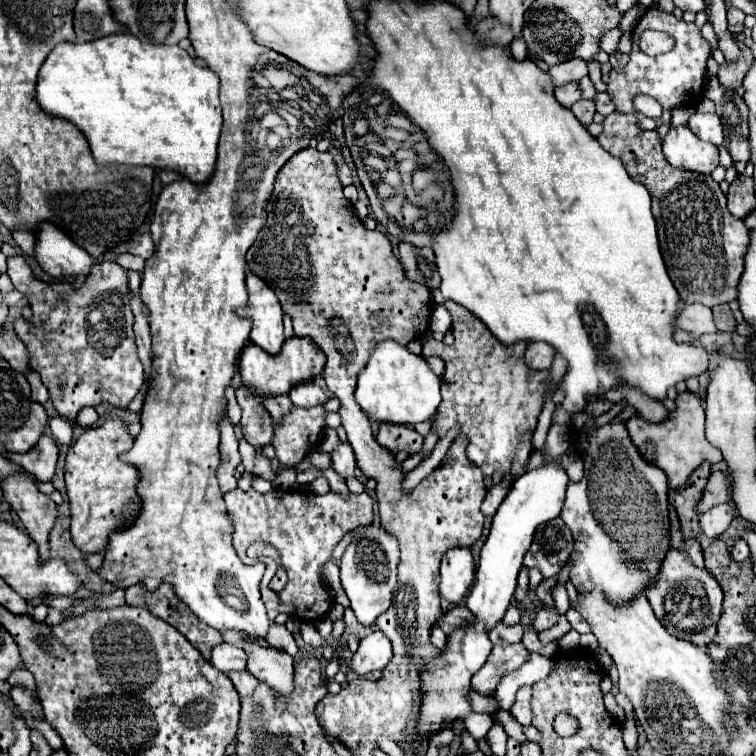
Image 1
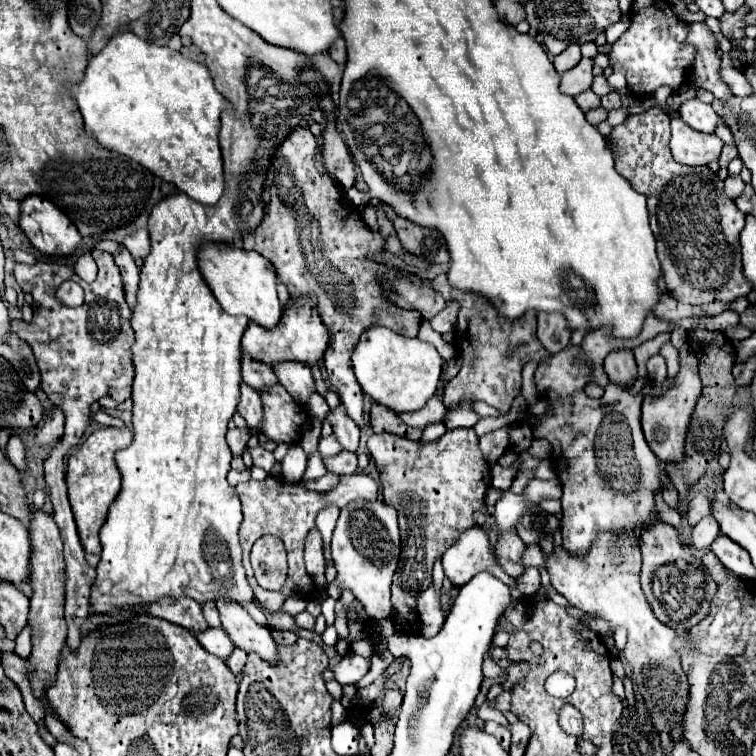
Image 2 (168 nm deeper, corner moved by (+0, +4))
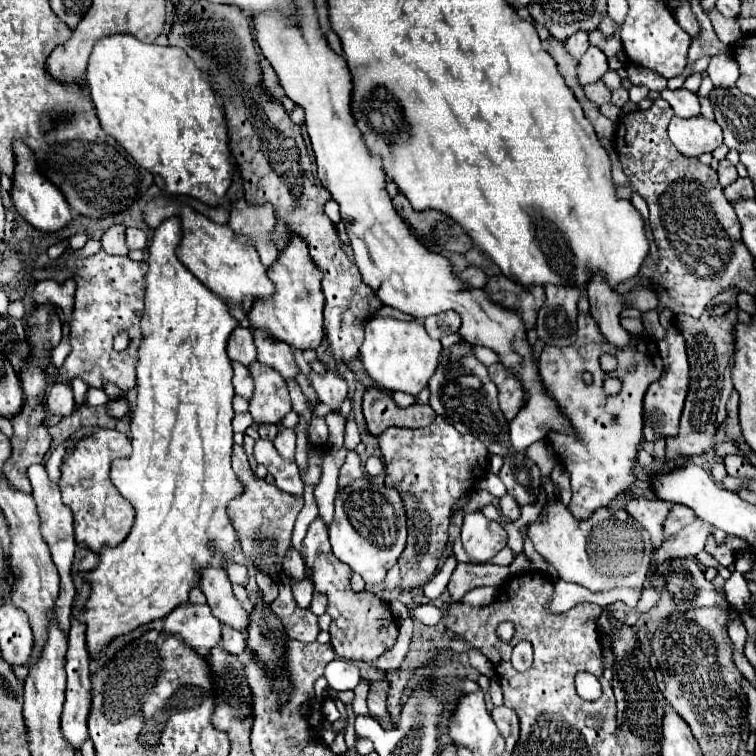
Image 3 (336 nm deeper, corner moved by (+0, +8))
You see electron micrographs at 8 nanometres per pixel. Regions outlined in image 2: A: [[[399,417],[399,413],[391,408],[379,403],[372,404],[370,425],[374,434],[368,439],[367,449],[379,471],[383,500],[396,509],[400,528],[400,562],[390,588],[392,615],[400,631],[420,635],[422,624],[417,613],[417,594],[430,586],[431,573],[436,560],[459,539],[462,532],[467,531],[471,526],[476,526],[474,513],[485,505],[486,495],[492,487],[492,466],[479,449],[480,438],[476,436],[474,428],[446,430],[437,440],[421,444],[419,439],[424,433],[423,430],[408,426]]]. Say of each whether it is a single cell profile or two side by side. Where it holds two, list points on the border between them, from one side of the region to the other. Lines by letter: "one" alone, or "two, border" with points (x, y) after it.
A: two, border (374, 433), (394, 433), (418, 441)

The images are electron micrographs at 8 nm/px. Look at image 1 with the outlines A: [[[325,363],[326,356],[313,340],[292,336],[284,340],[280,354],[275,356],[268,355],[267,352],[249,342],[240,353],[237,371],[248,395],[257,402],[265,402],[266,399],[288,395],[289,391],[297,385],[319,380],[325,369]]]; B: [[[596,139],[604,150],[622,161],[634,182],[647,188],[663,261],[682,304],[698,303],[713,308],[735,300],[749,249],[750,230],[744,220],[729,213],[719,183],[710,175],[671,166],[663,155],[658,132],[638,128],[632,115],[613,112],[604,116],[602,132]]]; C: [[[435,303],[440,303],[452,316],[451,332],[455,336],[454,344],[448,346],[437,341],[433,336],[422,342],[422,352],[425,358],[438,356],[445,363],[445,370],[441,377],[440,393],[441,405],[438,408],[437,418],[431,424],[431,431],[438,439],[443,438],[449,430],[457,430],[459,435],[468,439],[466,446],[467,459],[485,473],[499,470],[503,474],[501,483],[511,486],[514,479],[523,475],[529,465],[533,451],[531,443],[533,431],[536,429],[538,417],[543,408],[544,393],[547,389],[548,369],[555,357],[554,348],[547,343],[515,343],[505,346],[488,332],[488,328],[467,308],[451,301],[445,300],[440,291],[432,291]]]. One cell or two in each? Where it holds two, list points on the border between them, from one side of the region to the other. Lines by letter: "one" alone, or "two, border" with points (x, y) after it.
A: one
B: one
C: two, border (528, 343), (523, 354), (523, 362), (531, 370), (545, 369), (547, 371)

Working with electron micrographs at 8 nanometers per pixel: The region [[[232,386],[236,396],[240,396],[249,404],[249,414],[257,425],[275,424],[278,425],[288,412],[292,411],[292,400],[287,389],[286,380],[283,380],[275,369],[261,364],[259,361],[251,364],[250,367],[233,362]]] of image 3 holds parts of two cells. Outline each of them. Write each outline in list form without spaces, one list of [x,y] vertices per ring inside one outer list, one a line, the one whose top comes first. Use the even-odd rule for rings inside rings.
[[[254,362],[249,367],[254,381],[254,395],[249,404],[249,414],[257,425],[278,425],[288,412],[292,411],[292,400],[283,380],[275,369]]]
[[[233,362],[232,386],[236,396],[240,396],[244,401],[250,402],[255,390],[254,381],[249,367],[238,362]]]

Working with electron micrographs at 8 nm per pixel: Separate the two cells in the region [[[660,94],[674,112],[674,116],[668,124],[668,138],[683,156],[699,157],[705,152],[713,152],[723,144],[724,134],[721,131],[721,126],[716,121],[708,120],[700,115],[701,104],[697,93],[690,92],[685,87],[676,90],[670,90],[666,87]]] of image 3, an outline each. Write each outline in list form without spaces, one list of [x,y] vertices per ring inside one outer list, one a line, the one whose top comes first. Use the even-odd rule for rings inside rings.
[[[685,87],[670,90],[665,88],[661,93],[661,98],[671,106],[672,112],[679,118],[694,118],[701,114],[701,104],[697,93],[690,92]]]
[[[674,115],[668,124],[668,138],[683,156],[699,157],[720,147],[724,134],[716,121],[702,115],[694,118]]]

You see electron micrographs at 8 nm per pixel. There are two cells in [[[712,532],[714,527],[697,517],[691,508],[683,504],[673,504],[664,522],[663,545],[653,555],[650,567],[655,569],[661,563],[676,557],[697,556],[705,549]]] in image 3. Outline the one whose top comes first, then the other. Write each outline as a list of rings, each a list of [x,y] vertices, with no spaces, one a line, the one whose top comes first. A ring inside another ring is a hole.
[[[673,504],[664,522],[664,537],[671,537],[697,519],[695,512],[683,504]]]
[[[697,517],[689,526],[677,532],[674,536],[664,539],[663,545],[652,557],[650,567],[655,569],[661,563],[676,557],[697,556],[699,552],[705,549],[707,539],[712,536],[712,532],[714,532],[714,527]]]

